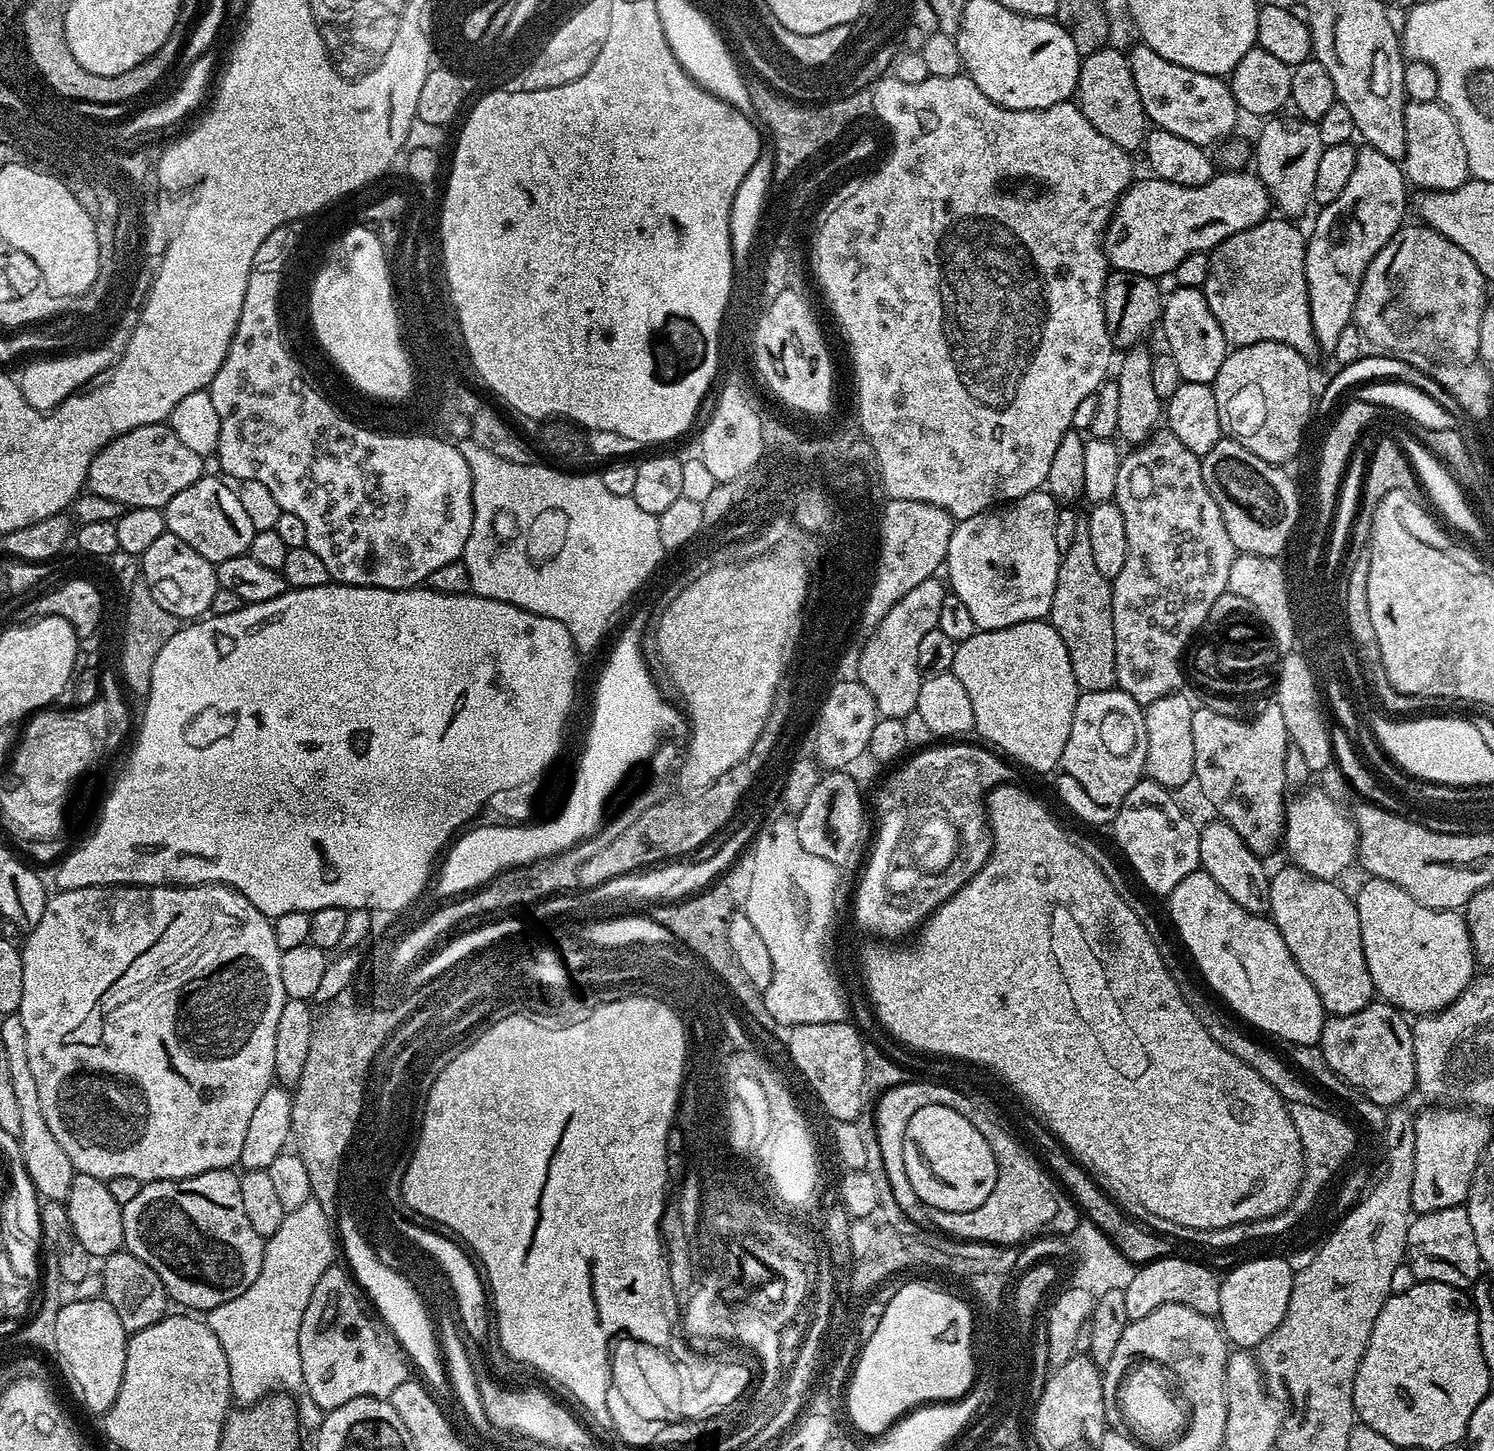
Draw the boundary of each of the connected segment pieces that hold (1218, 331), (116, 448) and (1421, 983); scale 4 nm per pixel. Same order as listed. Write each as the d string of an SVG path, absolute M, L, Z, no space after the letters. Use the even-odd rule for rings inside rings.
M1176 286L1173 289L1162 300L1162 328L1164 324L1167 351L1174 358L1178 374L1182 374L1185 382L1211 384L1216 379L1218 370L1222 370L1222 362L1228 357L1228 339L1222 334L1222 326L1218 326L1218 318L1210 314L1210 306L1200 288Z
M167 423L138 426L104 447L90 464L87 491L129 508L164 509L174 494L204 475L204 459L189 449Z
M1368 878L1365 881L1365 884L1357 892L1354 892L1354 899L1356 909L1358 910L1358 922L1362 930L1362 946L1366 954L1366 966L1370 970L1370 978L1372 979L1375 995L1381 1001L1393 1004L1395 1008L1400 1009L1405 1014L1431 1014L1433 1012L1441 1012L1446 1006L1450 1006L1450 1002L1457 1000L1467 990L1468 985L1472 983L1478 972L1476 955L1472 953L1472 939L1468 933L1467 919L1459 911L1439 912L1433 908L1422 906L1414 898L1410 898L1410 894L1406 890L1394 886L1394 882L1386 882L1385 880L1377 880L1375 878Z

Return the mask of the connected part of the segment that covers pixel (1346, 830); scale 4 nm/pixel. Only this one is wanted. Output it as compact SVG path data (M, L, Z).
M1309 787L1299 794L1293 795L1286 804L1286 815L1284 818L1284 835L1282 837L1282 848L1288 851L1288 856L1295 867L1300 868L1306 874L1310 874L1319 880L1335 881L1347 870L1358 856L1358 844L1354 839L1354 824L1351 819L1336 805L1332 796L1327 796L1320 788Z

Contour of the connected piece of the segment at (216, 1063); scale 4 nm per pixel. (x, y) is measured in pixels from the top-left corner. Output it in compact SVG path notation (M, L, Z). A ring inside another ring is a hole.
M198 884L195 886L101 886L98 888L79 888L78 890L56 890L46 902L46 910L42 910L42 918L38 926L34 926L22 944L22 1002L18 1015L22 1018L22 1026L26 1030L26 1055L30 1057L30 1070L34 1073L34 1082L38 1086L38 1098L42 1101L42 1114L46 1114L46 1126L50 1126L50 1134L58 1138L58 1146L66 1150L66 1158L70 1158L73 1168L82 1174L90 1174L94 1178L107 1182L110 1178L138 1178L142 1182L149 1180L185 1180L210 1170L232 1168L239 1165L242 1154L242 1141L246 1138L246 1130L250 1127L250 1118L258 1107L262 1094L273 1087L276 1067L274 1066L274 1042L278 1038L278 1022L282 1018L282 1006L286 999L282 986L282 958L278 942L274 942L272 920L263 916L241 892L236 892L223 884Z

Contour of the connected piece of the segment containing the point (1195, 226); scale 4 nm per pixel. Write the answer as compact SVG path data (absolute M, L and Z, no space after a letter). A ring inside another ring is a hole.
M1224 170L1221 173L1221 176L1220 173L1213 175L1212 180L1200 188L1187 188L1155 178L1137 179L1116 203L1116 211L1104 230L1102 247L1109 265L1118 272L1133 272L1153 278L1168 276L1188 255L1195 252L1211 253L1213 248L1226 242L1226 238L1269 219L1268 191L1259 176L1248 170Z

